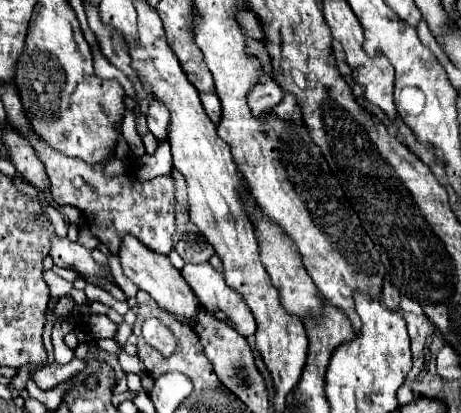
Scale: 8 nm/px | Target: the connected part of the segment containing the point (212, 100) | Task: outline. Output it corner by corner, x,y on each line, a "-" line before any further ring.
202,94
200,98
202,98
202,104
204,104
204,108
206,108
208,118
210,118
214,124
220,122
220,100
216,98
216,94

